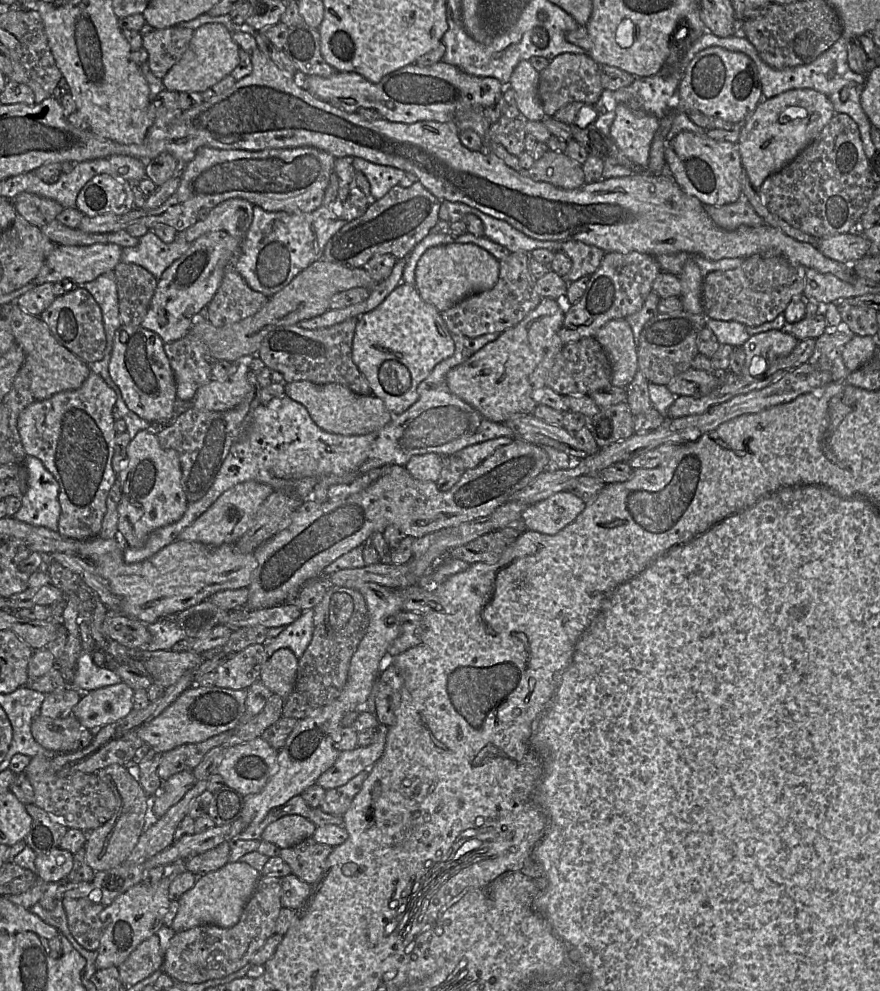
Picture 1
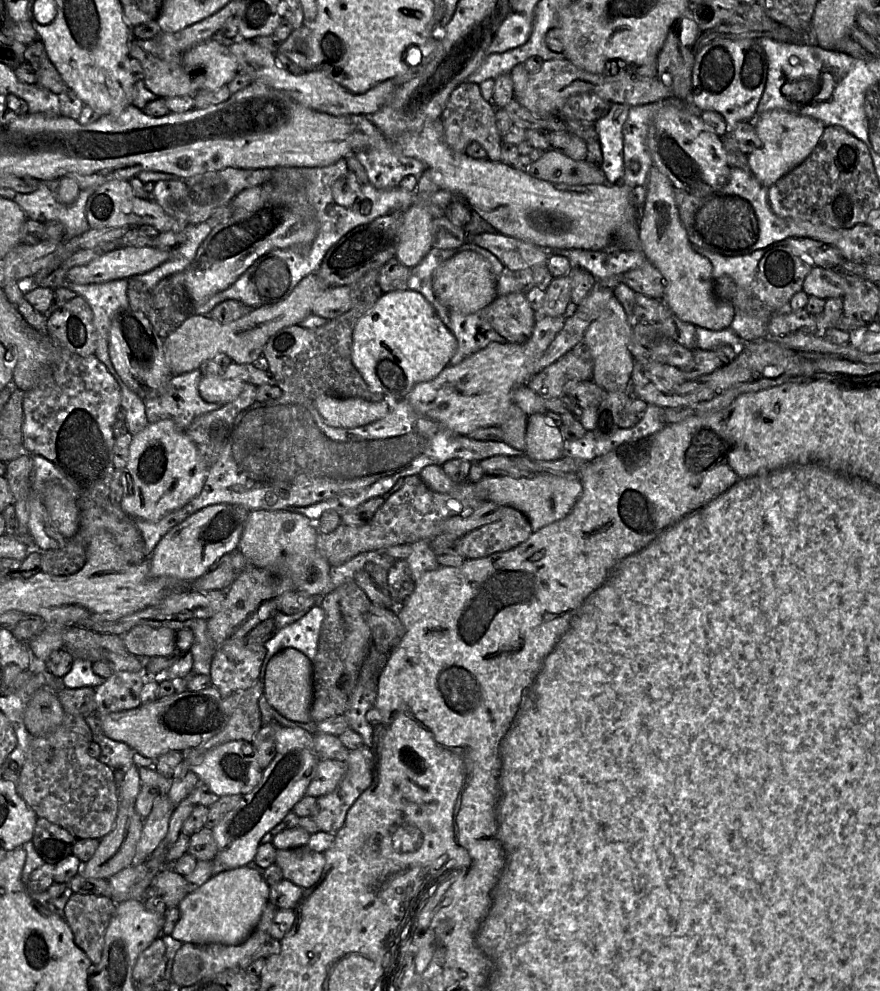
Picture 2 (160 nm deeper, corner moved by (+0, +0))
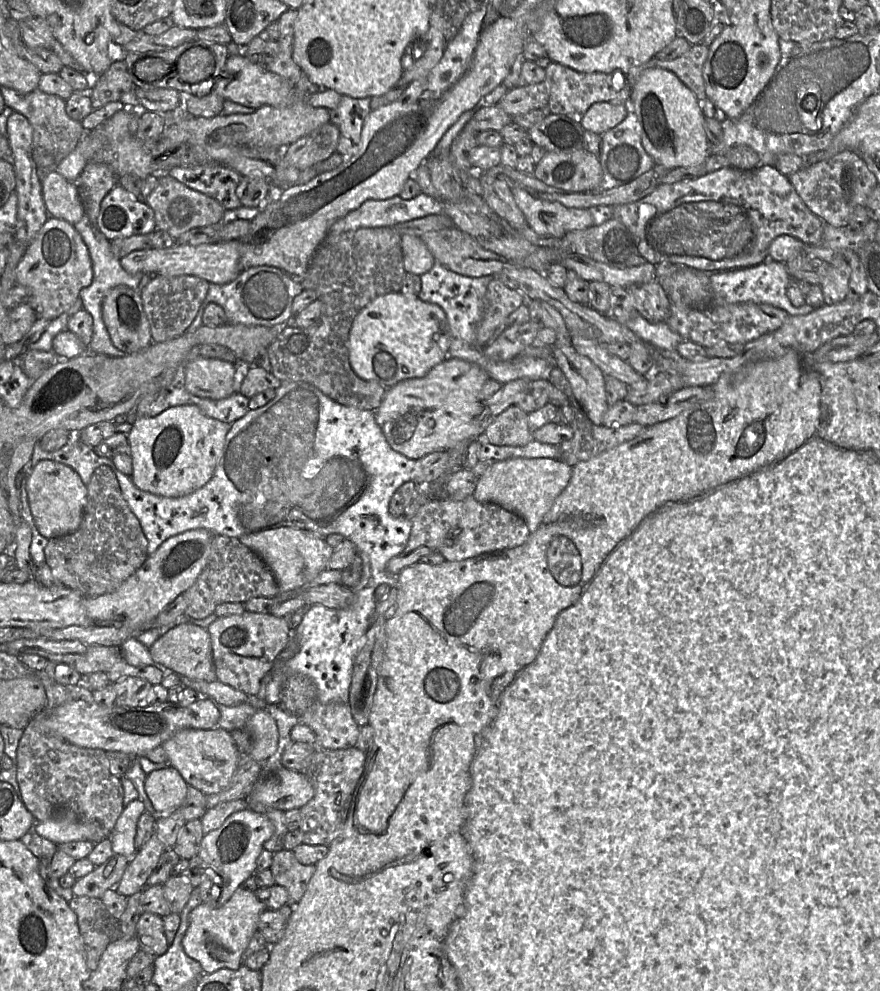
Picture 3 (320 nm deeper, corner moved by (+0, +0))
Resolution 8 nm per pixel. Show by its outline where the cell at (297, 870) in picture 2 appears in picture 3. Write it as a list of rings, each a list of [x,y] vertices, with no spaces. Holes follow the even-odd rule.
[[[282,849],[274,853],[269,868],[275,884],[287,890],[289,904],[294,907],[304,895],[316,866],[304,865],[296,859],[292,850]]]

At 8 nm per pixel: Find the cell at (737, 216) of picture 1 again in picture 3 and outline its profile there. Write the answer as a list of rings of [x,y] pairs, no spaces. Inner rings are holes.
[[[760,164],[759,166],[748,170],[728,166],[697,178],[686,178],[675,183],[659,185],[652,193],[638,201],[614,206],[612,218],[622,222],[630,230],[634,237],[639,254],[655,266],[661,261],[668,261],[673,264],[704,270],[726,270],[758,265],[769,258],[768,249],[770,244],[776,237],[783,234],[793,236],[805,245],[818,246],[822,243],[825,225],[825,222],[812,213],[804,204],[788,178],[775,166],[769,164]]]

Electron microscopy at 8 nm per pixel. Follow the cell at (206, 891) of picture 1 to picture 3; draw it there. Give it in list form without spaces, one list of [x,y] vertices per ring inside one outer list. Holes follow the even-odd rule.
[[[244,885],[238,887],[230,899],[220,907],[198,904],[189,915],[189,926],[182,940],[185,953],[199,962],[206,974],[220,969],[238,969],[244,962],[245,951],[266,906],[257,898],[255,891]]]

